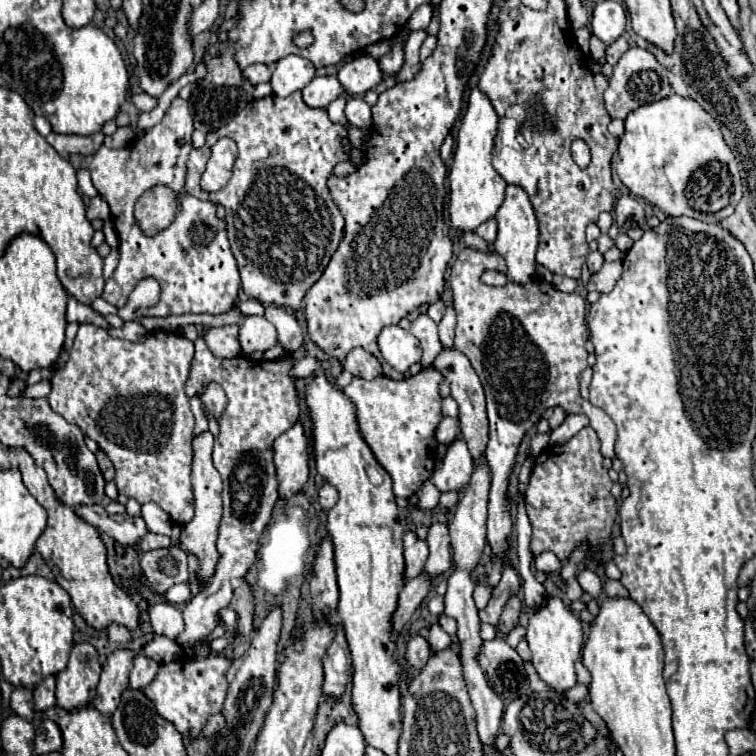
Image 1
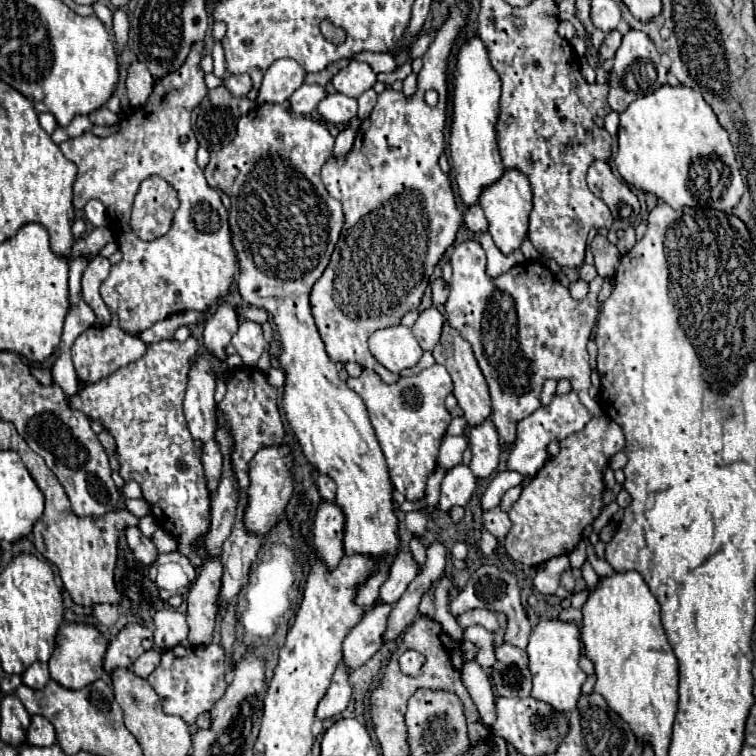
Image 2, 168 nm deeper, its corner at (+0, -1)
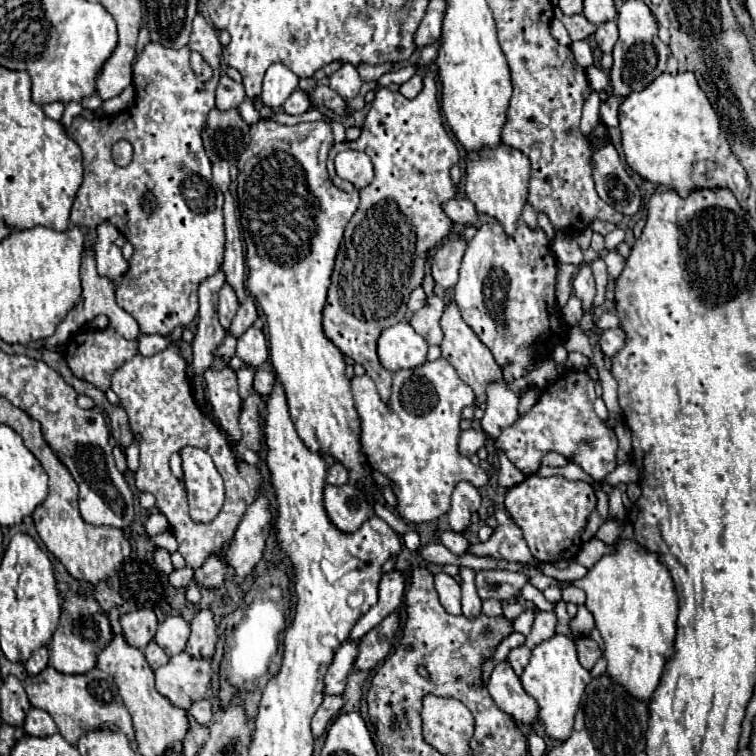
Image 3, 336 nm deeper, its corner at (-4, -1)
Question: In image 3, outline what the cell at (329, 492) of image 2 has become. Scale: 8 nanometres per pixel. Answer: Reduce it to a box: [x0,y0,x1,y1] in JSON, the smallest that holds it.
[327,463,349,487]

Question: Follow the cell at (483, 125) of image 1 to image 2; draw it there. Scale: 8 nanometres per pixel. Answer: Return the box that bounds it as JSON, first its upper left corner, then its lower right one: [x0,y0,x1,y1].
[449,35,503,205]

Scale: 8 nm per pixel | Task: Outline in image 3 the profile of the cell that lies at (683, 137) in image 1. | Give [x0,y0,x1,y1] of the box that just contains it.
[619,73,747,203]

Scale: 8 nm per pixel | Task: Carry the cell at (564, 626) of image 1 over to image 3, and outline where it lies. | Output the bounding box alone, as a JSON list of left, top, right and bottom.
[523,633,591,741]

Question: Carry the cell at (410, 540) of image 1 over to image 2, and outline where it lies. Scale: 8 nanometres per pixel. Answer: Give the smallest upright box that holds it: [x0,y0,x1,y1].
[377,549,417,605]

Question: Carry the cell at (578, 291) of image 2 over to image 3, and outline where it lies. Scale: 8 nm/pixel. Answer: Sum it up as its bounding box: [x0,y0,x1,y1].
[561,293,583,327]

